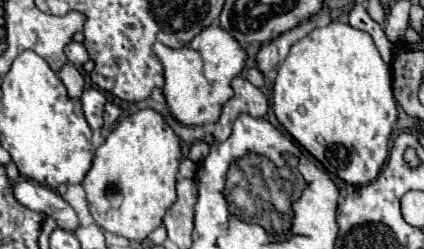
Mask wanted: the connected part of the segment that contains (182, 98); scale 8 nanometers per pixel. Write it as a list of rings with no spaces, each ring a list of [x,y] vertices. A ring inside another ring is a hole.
[[[219,25],[205,27],[191,43],[181,49],[169,49],[163,43],[155,43],[155,55],[165,69],[165,99],[171,113],[183,125],[205,125],[219,121],[221,107],[231,99],[231,79],[235,79],[245,67],[247,53],[235,41],[233,35]]]

